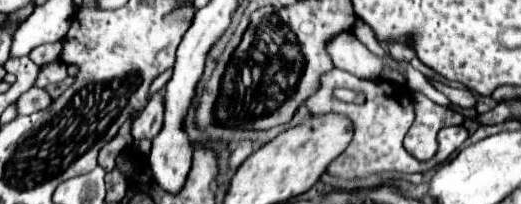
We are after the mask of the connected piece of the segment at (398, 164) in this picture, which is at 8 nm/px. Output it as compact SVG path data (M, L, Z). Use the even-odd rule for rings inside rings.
M333 69L329 73L323 75L321 79L321 89L309 97L305 101L305 105L311 109L311 113L327 113L327 111L339 111L345 113L355 127L355 135L353 141L349 143L349 147L329 165L327 173L339 175L339 177L367 177L371 173L379 173L379 171L401 171L401 173L425 173L437 165L441 165L445 159L449 159L461 145L463 141L469 137L469 133L465 131L465 127L443 127L441 129L441 149L437 151L437 155L433 159L429 159L427 163L417 161L415 157L411 157L405 149L403 149L403 137L409 131L409 127L413 125L415 113L413 113L413 105L411 111L405 111L401 107L401 103L393 97L387 95L387 89L383 87L383 83L379 79L359 79L347 71L341 69ZM335 87L355 87L367 95L365 105L351 105L345 101L339 101L331 91Z

